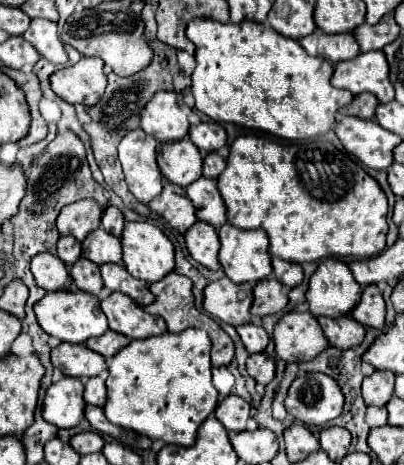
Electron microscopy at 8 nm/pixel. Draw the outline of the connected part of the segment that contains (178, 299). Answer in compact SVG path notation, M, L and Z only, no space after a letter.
M175 272L163 280L151 284L155 302L145 306L149 314L161 316L167 322L169 332L181 332L185 328L201 328L201 312L193 304L191 280Z

